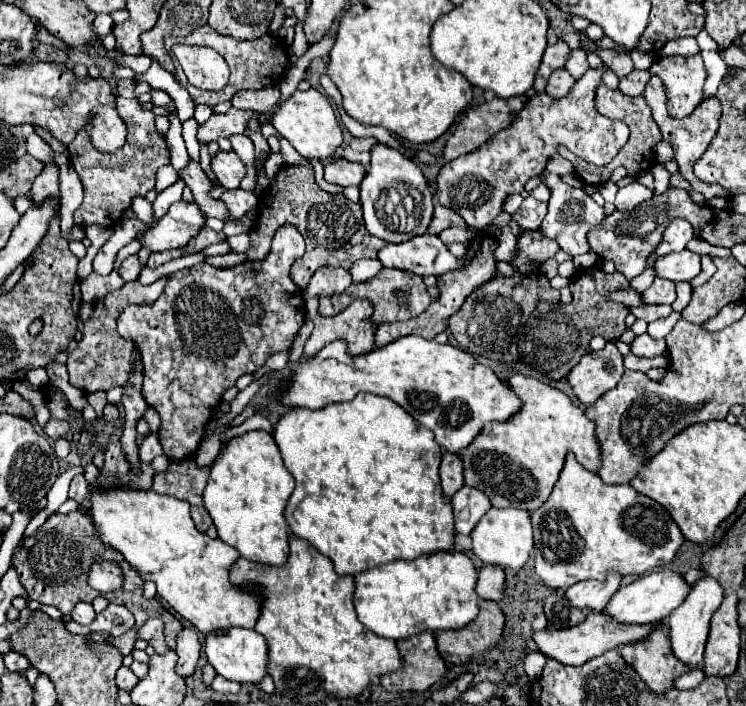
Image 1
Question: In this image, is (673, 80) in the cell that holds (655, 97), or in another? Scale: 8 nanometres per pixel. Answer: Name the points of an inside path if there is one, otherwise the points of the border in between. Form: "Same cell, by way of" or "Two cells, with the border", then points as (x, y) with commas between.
Two cells, with the border (652, 75), (662, 81), (667, 96), (667, 109), (674, 118), (682, 119), (692, 115), (692, 112), (703, 103), (703, 99)

